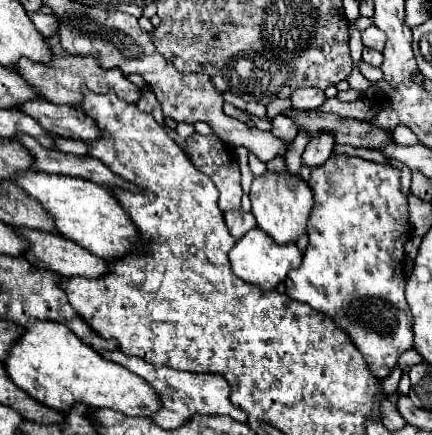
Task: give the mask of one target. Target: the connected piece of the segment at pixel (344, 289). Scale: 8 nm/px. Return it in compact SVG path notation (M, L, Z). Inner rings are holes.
M331 155L323 167L313 167L309 187L315 195L315 205L307 225L309 245L301 267L291 271L285 279L287 295L329 315L333 323L349 335L351 343L361 351L369 371L377 379L385 379L397 365L399 355L413 347L413 319L405 301L403 273L403 245L411 237L411 225L407 215L407 197L401 193L399 177L401 171L387 163L373 163L343 155Z

